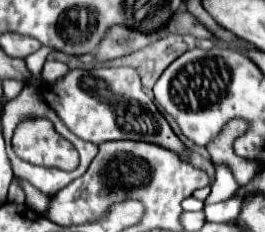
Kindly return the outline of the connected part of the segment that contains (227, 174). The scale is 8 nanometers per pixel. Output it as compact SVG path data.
M216 164L214 168L216 168L216 182L212 186L210 196L206 198L206 204L208 202L220 202L220 200L232 198L238 192L238 188L240 188L228 164Z

